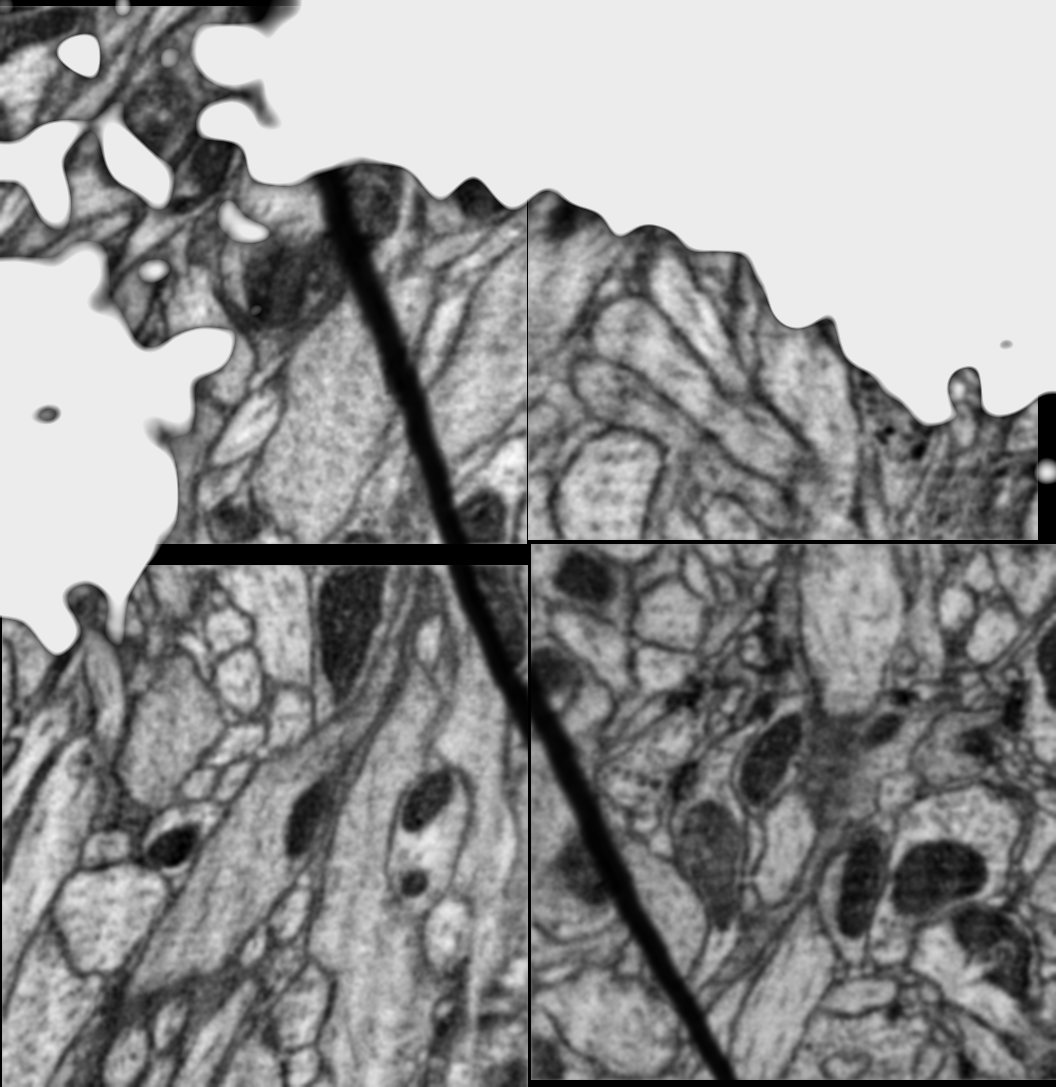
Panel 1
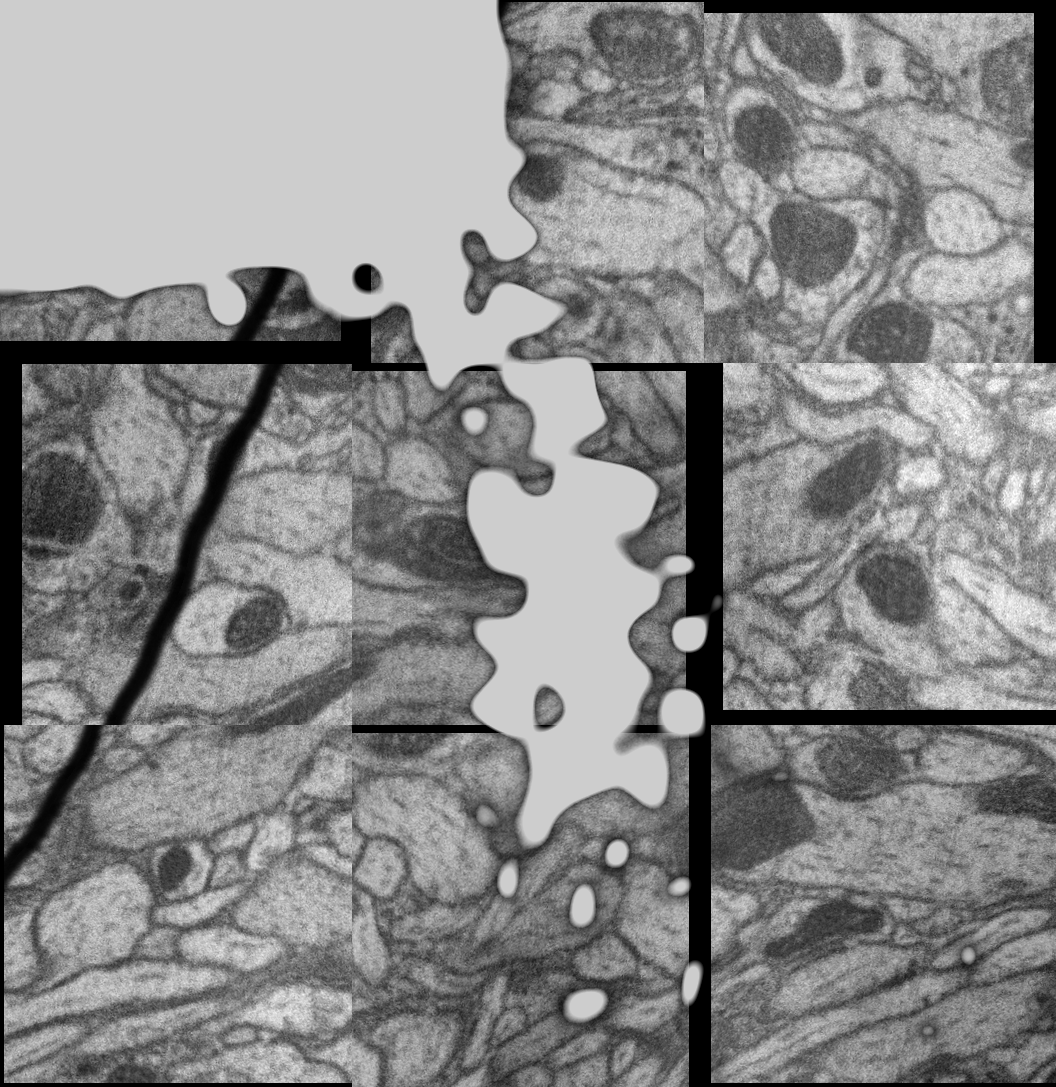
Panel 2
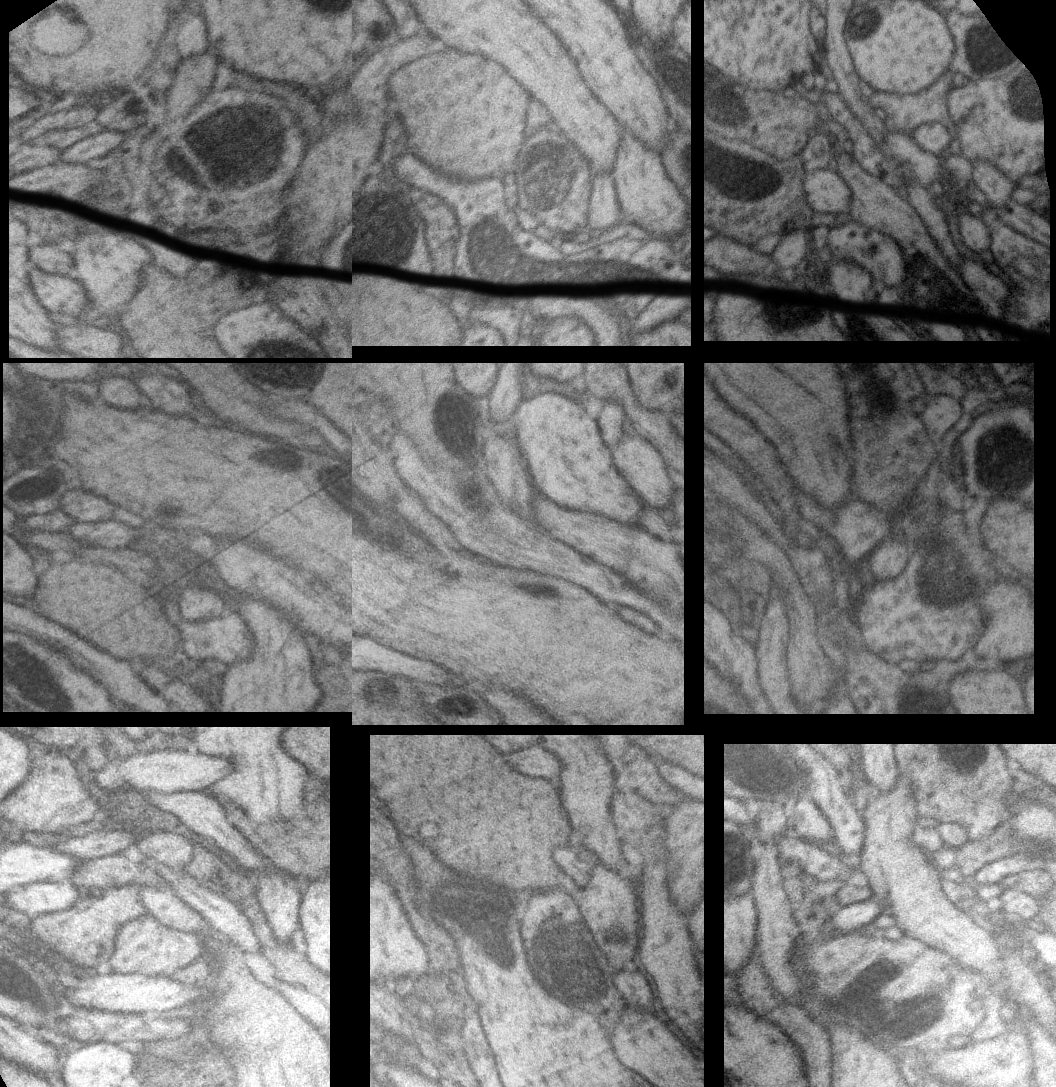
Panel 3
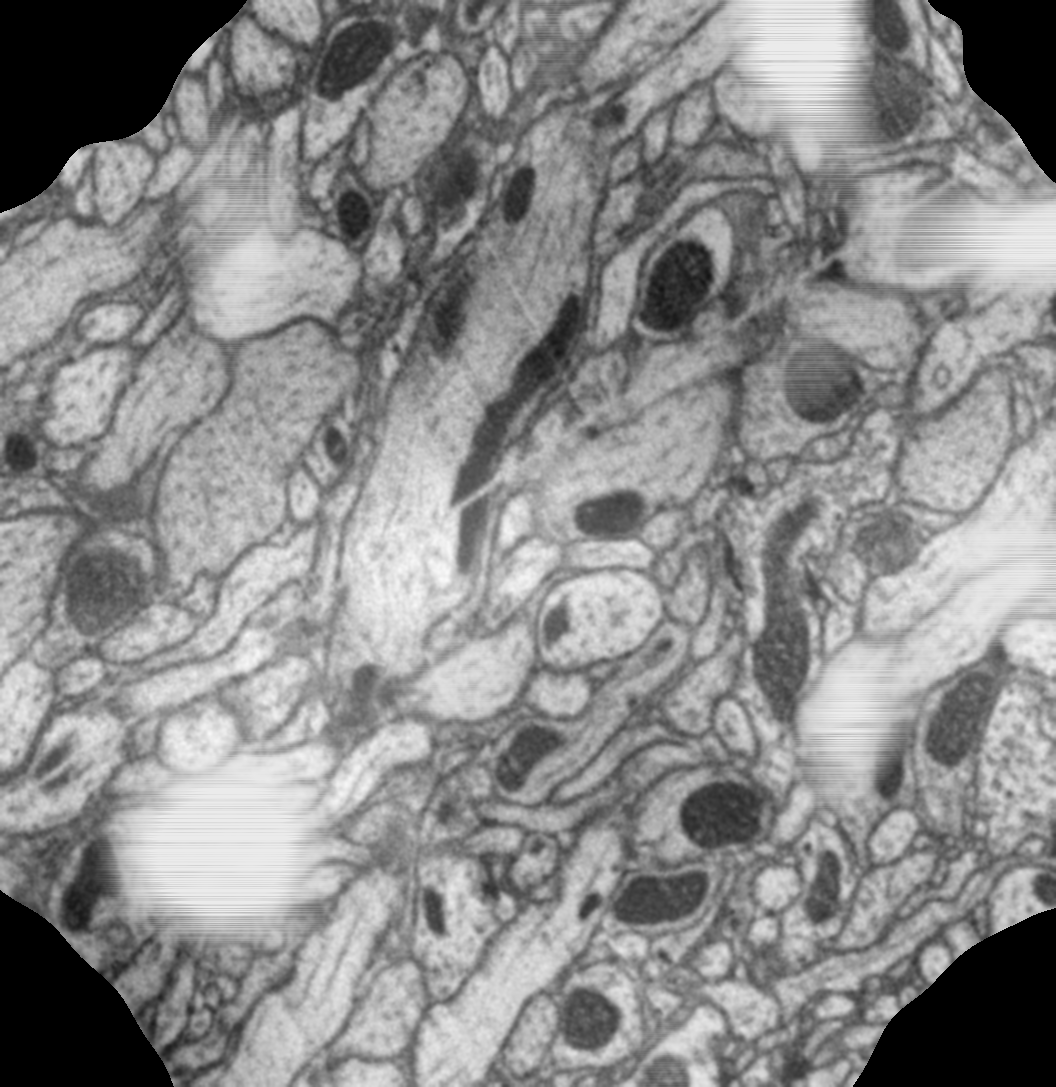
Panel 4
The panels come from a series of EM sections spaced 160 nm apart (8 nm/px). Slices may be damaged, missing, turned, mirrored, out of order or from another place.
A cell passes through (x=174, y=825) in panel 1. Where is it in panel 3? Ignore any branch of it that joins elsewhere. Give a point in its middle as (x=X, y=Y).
(x=38, y=489)

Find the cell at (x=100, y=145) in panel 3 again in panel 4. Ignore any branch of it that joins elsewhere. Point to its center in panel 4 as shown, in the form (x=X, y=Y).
(x=945, y=71)

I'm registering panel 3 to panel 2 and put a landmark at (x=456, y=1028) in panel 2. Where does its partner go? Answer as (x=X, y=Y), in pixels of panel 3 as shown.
(x=127, y=806)

